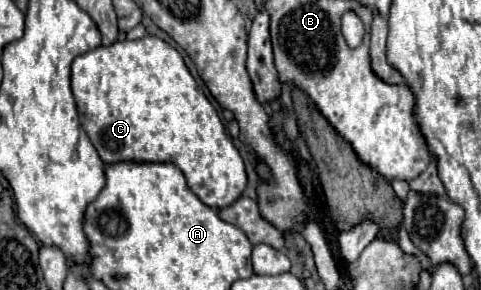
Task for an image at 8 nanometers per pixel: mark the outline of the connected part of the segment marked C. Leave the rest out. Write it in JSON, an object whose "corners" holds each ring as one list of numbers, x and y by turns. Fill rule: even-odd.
{"corners":[[145,36,139,40,123,40,111,46,99,46,73,60,71,88,79,110,79,122,91,144,97,148,105,164,115,162,169,162,181,168,195,196,213,210,231,206,247,188,245,164,219,120,217,110,207,100,203,88,187,70,183,56,159,40]]}

